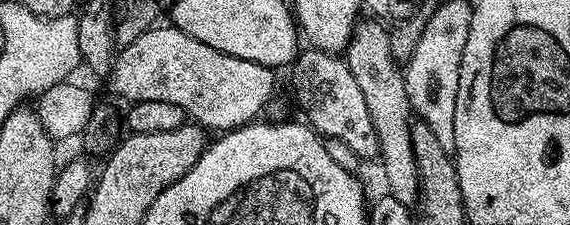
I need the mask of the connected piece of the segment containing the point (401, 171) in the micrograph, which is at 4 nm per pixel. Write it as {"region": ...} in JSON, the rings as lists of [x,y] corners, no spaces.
{"region":[[[370,16],[370,19],[359,21],[355,26],[350,43],[346,45],[344,59],[351,69],[352,77],[364,94],[368,114],[371,116],[376,138],[378,140],[378,154],[382,158],[382,174],[386,177],[385,189],[400,204],[413,207],[419,201],[418,169],[416,156],[412,152],[412,132],[410,123],[412,111],[405,90],[403,71],[399,61],[394,57],[390,48],[390,30],[382,27],[379,19]]]}

